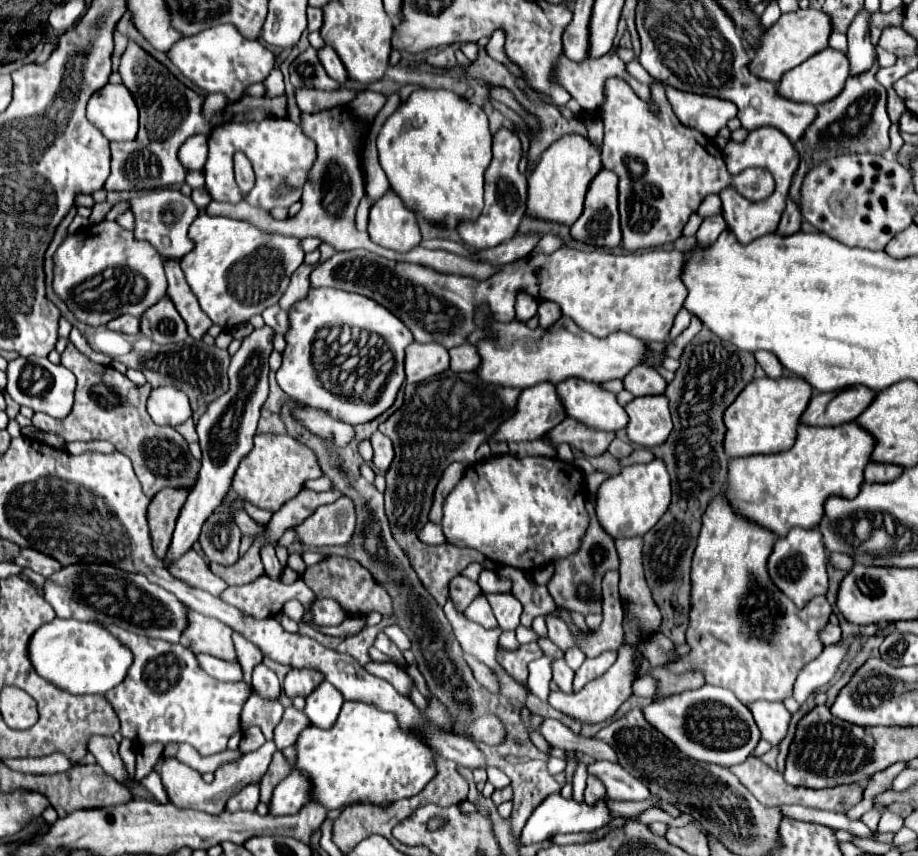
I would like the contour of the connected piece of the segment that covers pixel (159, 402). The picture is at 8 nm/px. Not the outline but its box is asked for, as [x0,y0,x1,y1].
[148,386,192,426]

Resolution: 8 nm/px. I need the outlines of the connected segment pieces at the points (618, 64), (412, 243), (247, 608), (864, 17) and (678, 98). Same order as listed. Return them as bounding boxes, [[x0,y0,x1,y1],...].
[[556,54,656,112],[368,192,422,254],[222,575,316,622],[848,10,876,76],[666,86,738,138]]

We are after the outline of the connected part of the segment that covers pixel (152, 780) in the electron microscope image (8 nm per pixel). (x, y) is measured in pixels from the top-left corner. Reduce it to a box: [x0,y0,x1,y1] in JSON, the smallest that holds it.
[140,770,168,804]

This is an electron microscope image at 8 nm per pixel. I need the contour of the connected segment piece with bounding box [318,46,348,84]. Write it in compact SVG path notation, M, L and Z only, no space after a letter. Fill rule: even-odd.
M324 46L322 50L318 50L318 58L320 58L320 62L326 68L330 78L334 78L338 84L346 84L348 82L346 68L344 68L342 60L338 58L338 54L336 54L336 50L332 46Z

